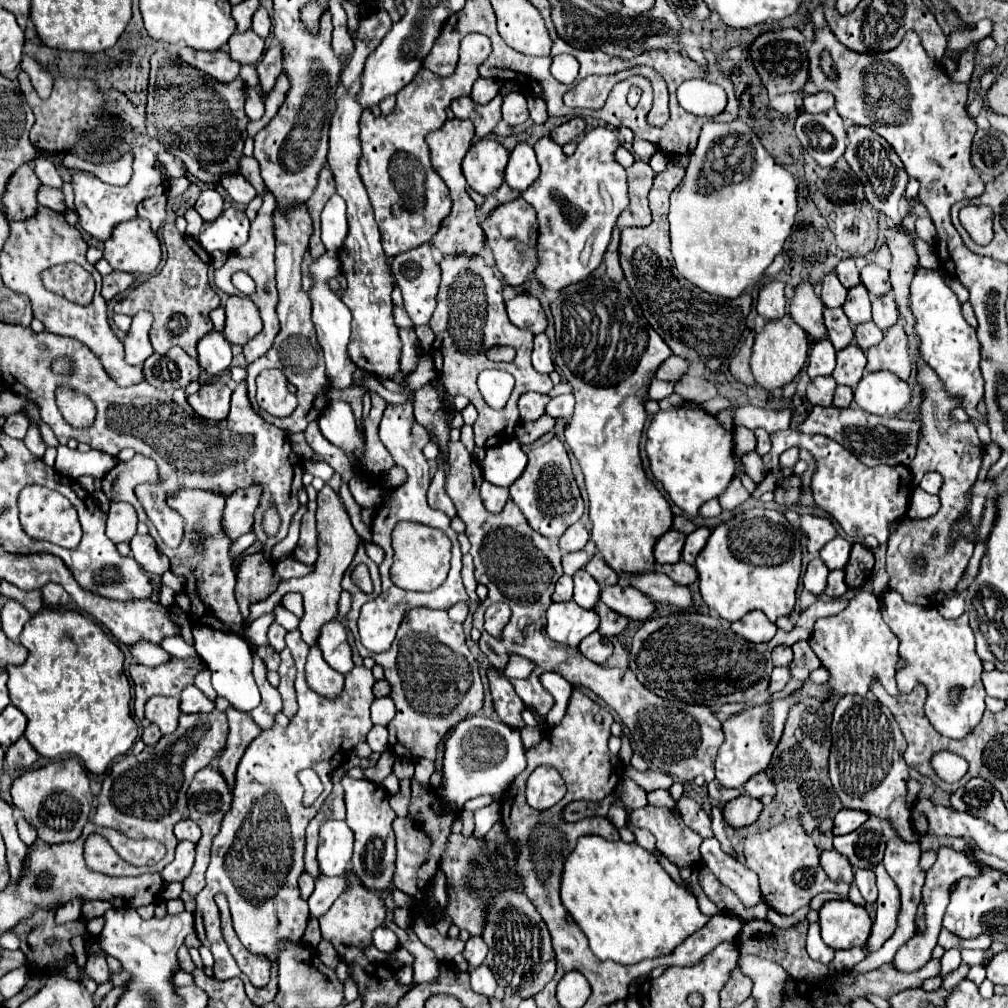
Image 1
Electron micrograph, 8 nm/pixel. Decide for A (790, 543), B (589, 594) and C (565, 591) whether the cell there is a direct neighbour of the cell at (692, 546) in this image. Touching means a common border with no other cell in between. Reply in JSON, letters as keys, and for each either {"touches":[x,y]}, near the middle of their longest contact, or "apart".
{"A":{"touches":[703,547]},"B":"apart","C":"apart"}

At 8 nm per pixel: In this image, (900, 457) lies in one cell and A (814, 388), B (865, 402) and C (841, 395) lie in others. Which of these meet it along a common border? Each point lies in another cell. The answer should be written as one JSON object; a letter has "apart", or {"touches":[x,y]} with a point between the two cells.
{"A":{"touches":[822,405]},"B":{"touches":[874,413]},"C":{"touches":[841,407]}}

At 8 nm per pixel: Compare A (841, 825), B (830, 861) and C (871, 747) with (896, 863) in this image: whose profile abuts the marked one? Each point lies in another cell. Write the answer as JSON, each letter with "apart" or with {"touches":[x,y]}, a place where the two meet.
{"A":"apart","B":"apart","C":{"touches":[906,840]}}

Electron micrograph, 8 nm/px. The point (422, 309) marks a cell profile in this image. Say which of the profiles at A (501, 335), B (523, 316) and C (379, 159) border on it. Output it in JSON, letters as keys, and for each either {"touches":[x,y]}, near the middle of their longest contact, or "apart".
{"A":{"touches":[436,294]},"B":"apart","C":{"touches":[412,249]}}

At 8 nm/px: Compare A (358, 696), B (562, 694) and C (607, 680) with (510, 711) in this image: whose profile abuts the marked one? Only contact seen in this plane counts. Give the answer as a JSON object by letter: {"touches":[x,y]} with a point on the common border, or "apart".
{"A":"apart","B":"apart","C":{"touches":[516,693]}}

